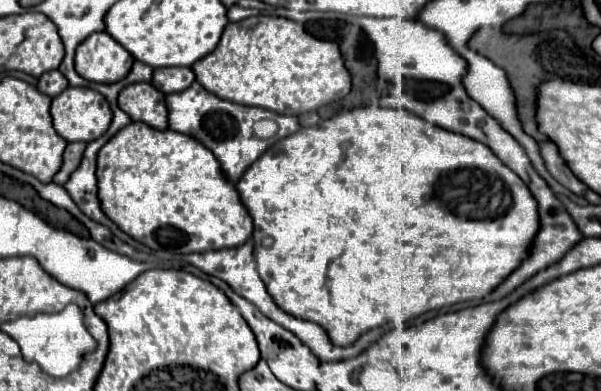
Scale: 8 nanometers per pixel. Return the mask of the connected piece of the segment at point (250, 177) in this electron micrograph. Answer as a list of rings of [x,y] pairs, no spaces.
[[[365,106],[337,114],[311,128],[301,128],[295,134],[275,142],[257,158],[235,184],[243,206],[253,218],[253,256],[257,272],[267,286],[273,302],[287,314],[319,324],[335,346],[349,346],[363,332],[387,322],[405,322],[423,312],[451,306],[465,300],[479,300],[499,286],[525,258],[529,238],[537,234],[537,204],[529,188],[481,142],[463,134],[443,130],[423,118],[397,108]]]

